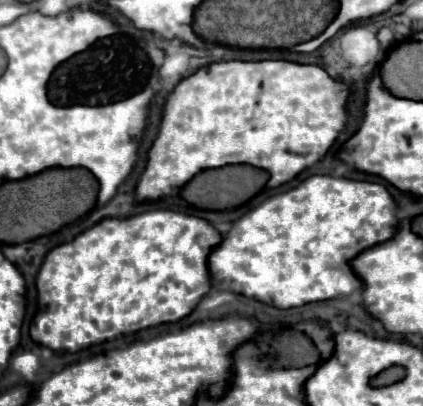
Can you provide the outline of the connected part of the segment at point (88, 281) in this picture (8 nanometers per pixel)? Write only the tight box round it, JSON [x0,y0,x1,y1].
[30,210,222,352]

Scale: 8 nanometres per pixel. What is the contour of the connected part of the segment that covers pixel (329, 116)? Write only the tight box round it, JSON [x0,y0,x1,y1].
[136,60,350,200]

